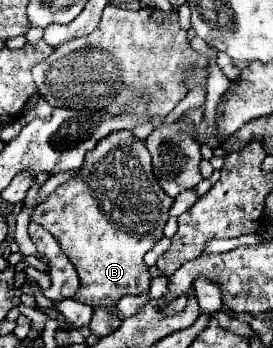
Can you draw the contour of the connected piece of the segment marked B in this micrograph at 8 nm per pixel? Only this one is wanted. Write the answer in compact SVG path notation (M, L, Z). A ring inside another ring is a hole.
M114 131L100 139L96 149L88 151L82 169L74 179L60 185L42 205L36 207L32 221L44 225L60 241L68 259L72 259L82 283L74 299L116 313L116 303L124 295L146 295L150 291L152 277L144 263L144 255L164 237L162 229L168 221L170 205L172 197L168 197L158 185L144 141L136 139L130 131Z

